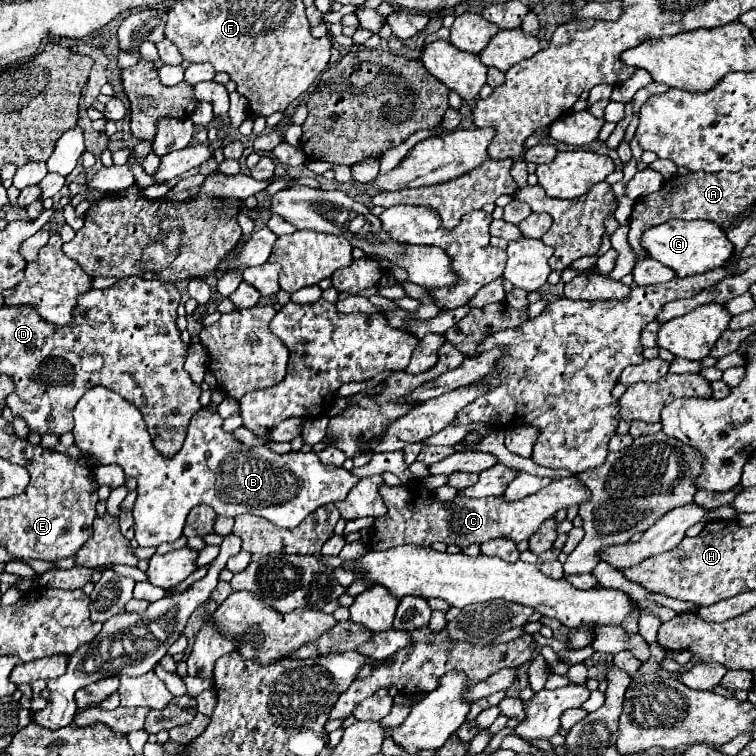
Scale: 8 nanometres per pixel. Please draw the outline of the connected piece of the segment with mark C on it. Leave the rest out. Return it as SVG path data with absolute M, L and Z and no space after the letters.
M565 477L551 481L545 489L511 503L505 503L499 497L485 497L485 499L455 497L449 503L441 503L435 497L435 491L425 489L421 483L407 483L401 487L383 485L381 497L388 512L385 517L375 519L375 527L369 539L369 549L375 551L405 543L429 547L435 541L443 541L447 545L455 543L463 549L471 543L481 545L495 537L507 537L515 543L527 541L543 525L543 521L551 519L559 509L583 505L587 499L591 499L591 493L587 491L587 487L583 487L583 483L579 483L577 477Z

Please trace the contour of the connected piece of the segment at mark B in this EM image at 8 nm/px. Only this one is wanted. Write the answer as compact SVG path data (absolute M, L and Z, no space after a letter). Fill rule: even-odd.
M97 385L77 403L73 435L75 445L97 465L119 465L127 477L137 481L133 517L139 547L159 547L165 541L177 541L195 505L211 505L223 517L251 513L269 519L277 527L293 529L317 507L343 501L359 481L357 475L343 467L323 465L313 451L275 455L267 447L249 449L223 431L221 425L223 419L217 413L197 411L181 451L165 459L155 451L139 409L115 391ZM227 471L229 475L225 475Z

